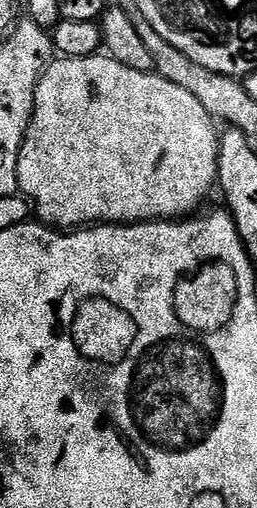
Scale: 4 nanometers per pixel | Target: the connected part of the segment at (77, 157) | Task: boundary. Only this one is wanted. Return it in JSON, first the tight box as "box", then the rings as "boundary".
{"box":[18,53,220,232],"boundary":[[[101,53],[93,54],[87,58],[58,56],[42,73],[42,78],[34,93],[34,111],[30,117],[30,127],[26,129],[18,157],[18,189],[21,197],[30,203],[39,223],[63,232],[99,224],[181,220],[193,215],[199,209],[197,206],[209,196],[210,189],[212,191],[215,189],[218,181],[219,133],[220,130],[215,119],[211,118],[204,108],[204,104],[200,104],[200,100],[196,100],[196,96],[192,96],[189,92],[184,92],[184,88],[172,84],[172,80],[164,80],[157,72],[140,72],[136,68],[128,68],[116,61],[115,58],[103,56]]]}

